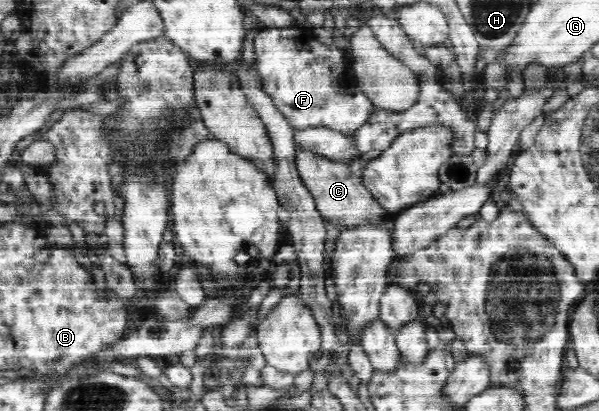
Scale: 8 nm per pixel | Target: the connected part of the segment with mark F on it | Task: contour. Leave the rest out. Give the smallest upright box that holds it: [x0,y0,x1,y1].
[253,24,376,136]

